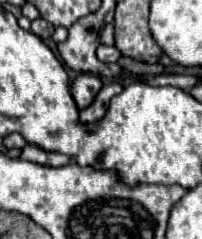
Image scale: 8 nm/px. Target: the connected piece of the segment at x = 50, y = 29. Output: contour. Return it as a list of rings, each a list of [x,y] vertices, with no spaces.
[[[38,17],[38,19],[34,19],[32,21],[32,29],[30,29],[34,35],[38,35],[40,39],[48,39],[48,37],[52,37],[52,33],[54,33],[54,25],[52,23],[46,23],[42,17]]]

